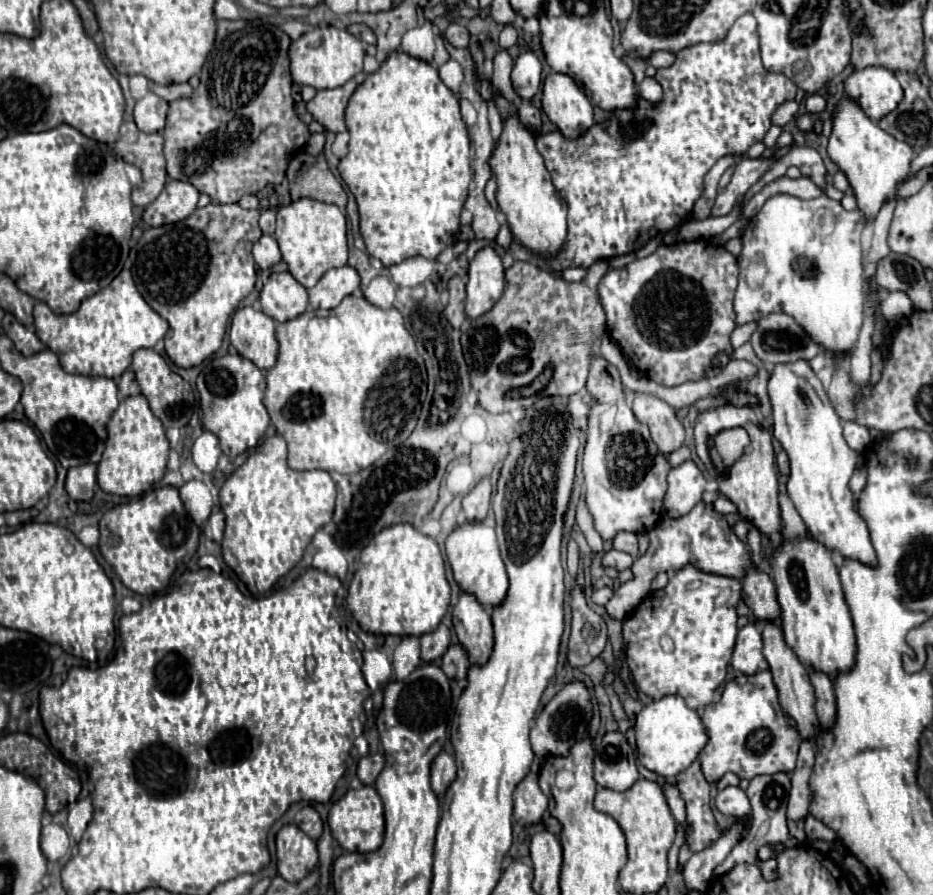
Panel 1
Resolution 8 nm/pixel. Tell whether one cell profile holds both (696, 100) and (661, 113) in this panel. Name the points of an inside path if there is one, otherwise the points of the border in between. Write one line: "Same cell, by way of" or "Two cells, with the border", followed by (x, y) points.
Same cell, by way of (682, 110)

